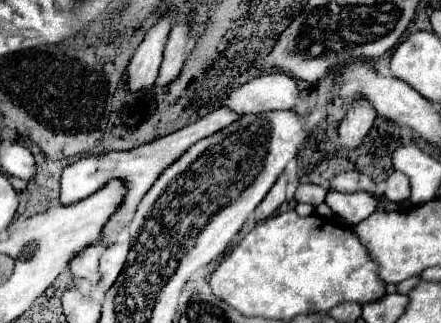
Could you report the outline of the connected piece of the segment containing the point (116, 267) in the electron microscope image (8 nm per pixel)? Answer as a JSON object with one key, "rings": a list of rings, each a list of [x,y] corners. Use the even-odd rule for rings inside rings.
{"rings":[[[115,243],[111,247],[105,249],[105,253],[99,259],[99,273],[101,273],[101,285],[109,289],[109,285],[117,279],[117,275],[121,273],[125,259],[127,259],[129,247]]]}

